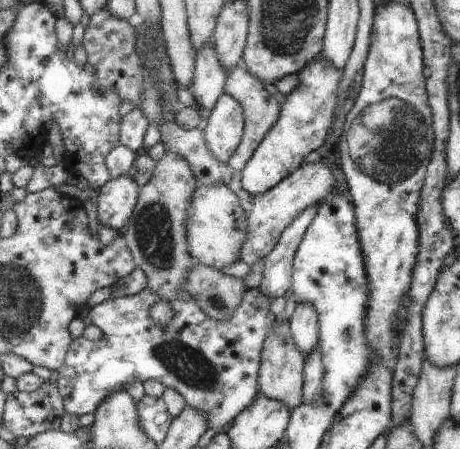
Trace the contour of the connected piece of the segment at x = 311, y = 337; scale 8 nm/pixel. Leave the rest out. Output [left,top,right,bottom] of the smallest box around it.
[291,303,319,357]

